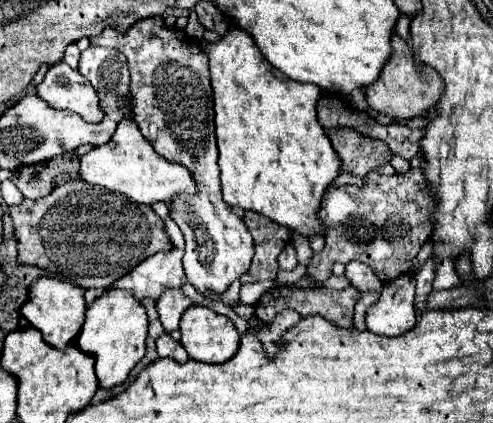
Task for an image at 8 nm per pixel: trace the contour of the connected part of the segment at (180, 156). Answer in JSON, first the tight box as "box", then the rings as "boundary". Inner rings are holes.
{"box":[90,16,254,298],"boundary":[[[158,16],[138,20],[126,34],[108,26],[100,36],[90,38],[90,44],[114,48],[128,58],[132,74],[130,90],[134,122],[160,156],[182,164],[190,174],[194,174],[198,192],[194,192],[194,196],[174,196],[174,200],[170,200],[174,216],[170,218],[184,234],[184,270],[188,282],[204,298],[210,298],[210,294],[224,294],[230,284],[250,268],[254,244],[246,224],[234,214],[232,206],[228,206],[220,194],[214,98],[204,48],[184,30],[168,28]]]}

